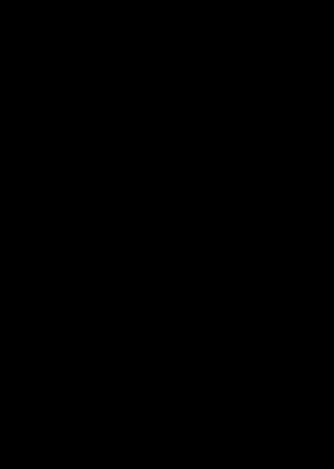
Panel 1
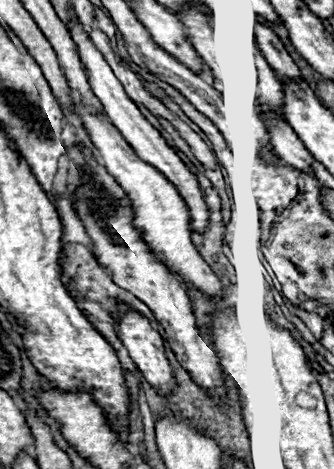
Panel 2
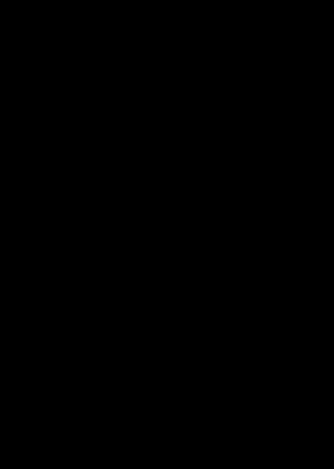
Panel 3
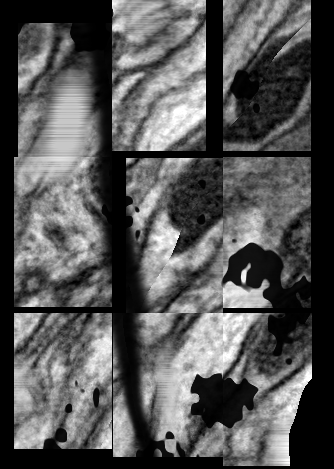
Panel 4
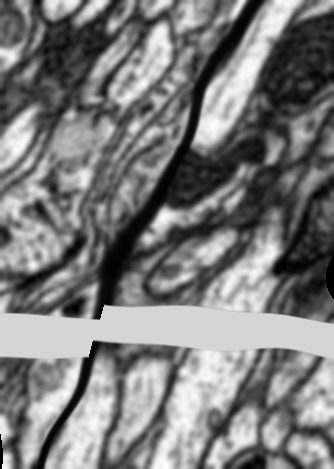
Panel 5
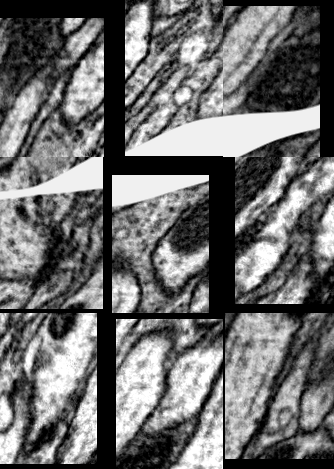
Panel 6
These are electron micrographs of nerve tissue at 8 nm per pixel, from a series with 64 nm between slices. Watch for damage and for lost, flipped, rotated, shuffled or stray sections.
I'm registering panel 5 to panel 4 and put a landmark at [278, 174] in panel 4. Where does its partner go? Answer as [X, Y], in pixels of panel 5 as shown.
[324, 145]

